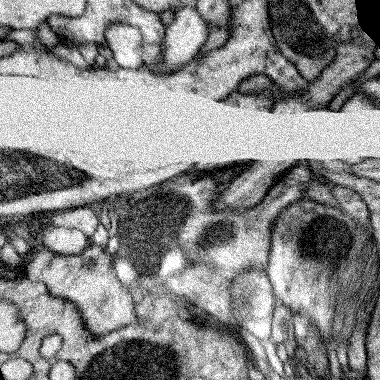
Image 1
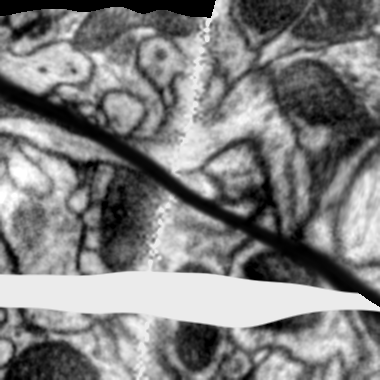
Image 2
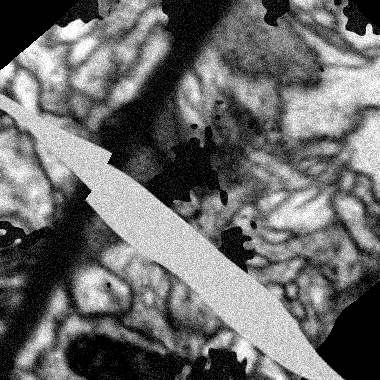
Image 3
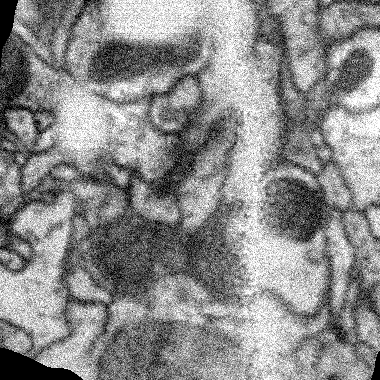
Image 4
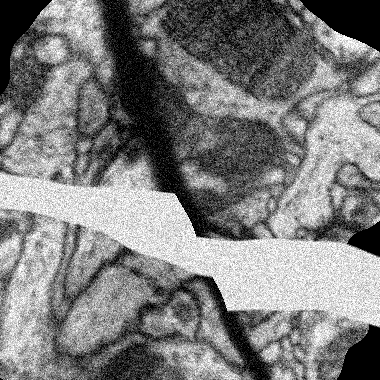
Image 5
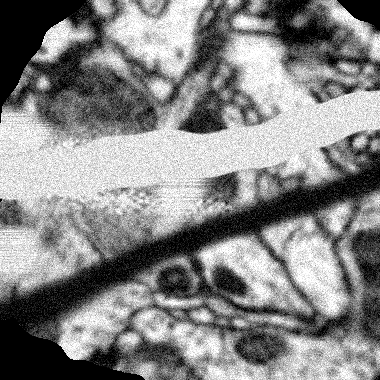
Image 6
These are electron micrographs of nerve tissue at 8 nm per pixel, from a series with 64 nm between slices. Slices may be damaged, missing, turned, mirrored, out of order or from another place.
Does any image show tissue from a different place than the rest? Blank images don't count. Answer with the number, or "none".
none

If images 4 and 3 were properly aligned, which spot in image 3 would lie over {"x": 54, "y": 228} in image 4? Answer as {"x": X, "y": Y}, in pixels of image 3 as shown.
{"x": 293, "y": 208}

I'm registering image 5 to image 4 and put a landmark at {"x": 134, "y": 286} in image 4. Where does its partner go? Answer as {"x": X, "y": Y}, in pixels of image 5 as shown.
{"x": 254, "y": 122}

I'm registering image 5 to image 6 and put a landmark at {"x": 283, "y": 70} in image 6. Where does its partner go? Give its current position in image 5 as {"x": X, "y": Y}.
{"x": 304, "y": 223}

